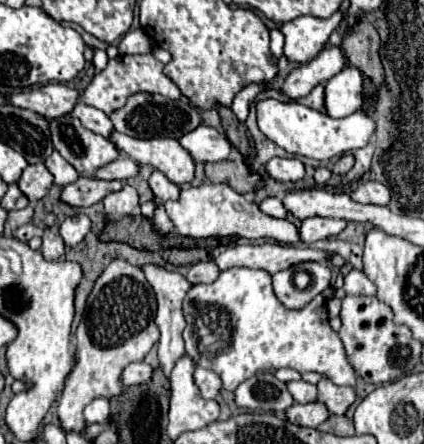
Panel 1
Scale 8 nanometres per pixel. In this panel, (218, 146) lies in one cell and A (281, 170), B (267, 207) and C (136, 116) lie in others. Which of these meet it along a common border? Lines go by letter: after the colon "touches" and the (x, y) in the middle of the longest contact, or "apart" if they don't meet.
A: apart
B: apart
C: touches (190, 131)

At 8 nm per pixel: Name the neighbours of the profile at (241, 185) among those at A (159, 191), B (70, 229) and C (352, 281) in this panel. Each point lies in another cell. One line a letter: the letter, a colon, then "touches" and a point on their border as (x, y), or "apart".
A: apart
B: apart
C: apart

